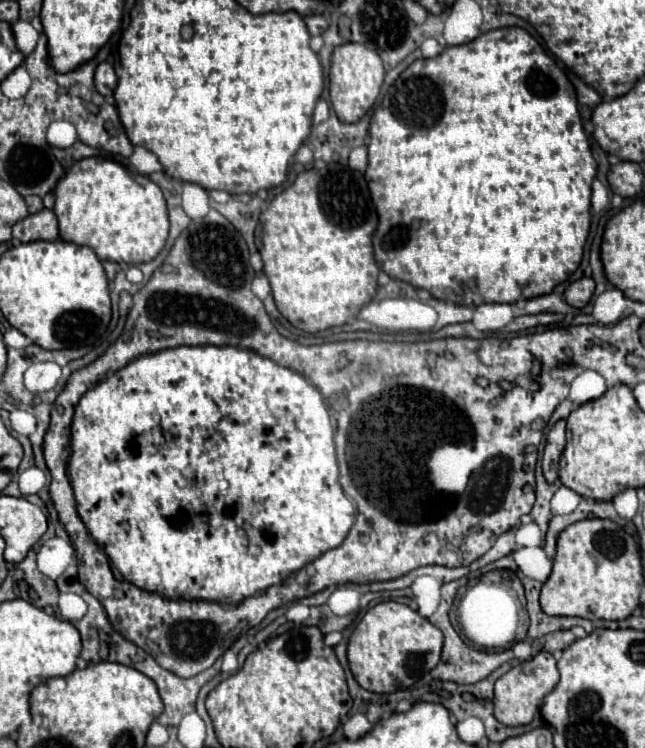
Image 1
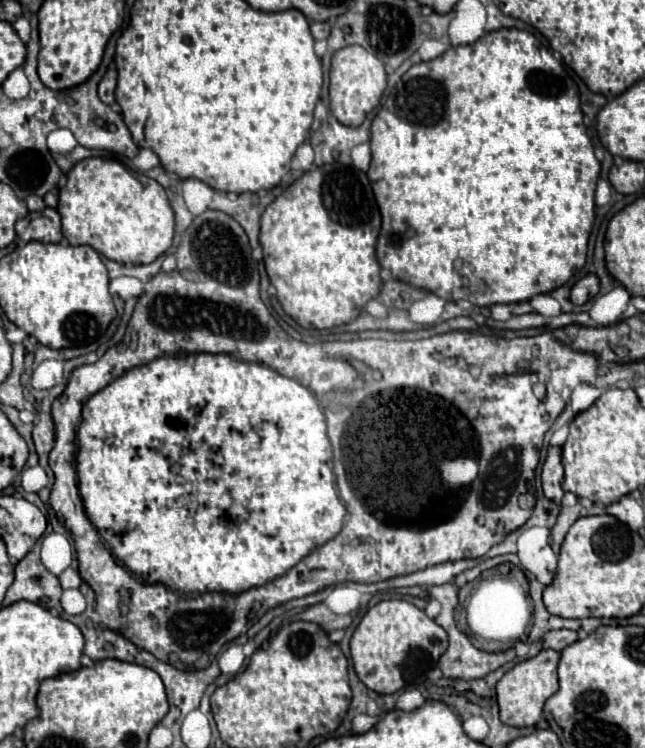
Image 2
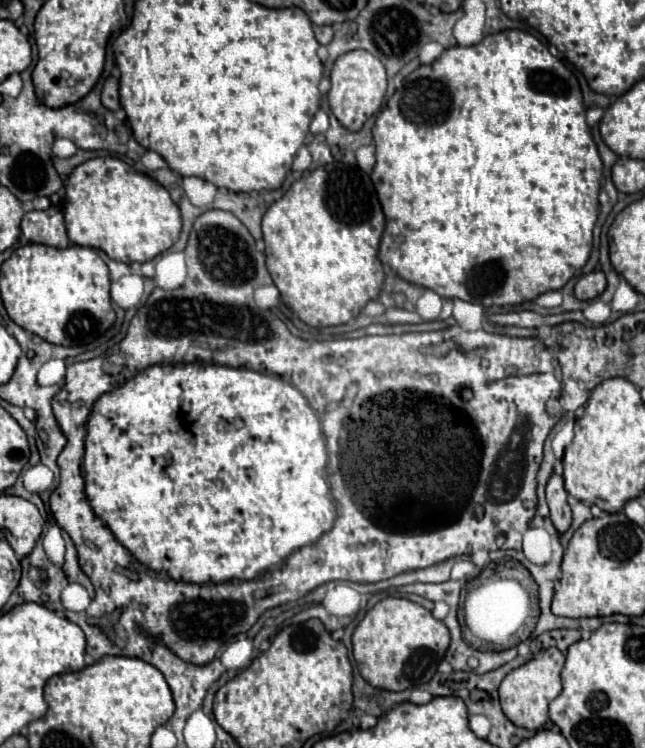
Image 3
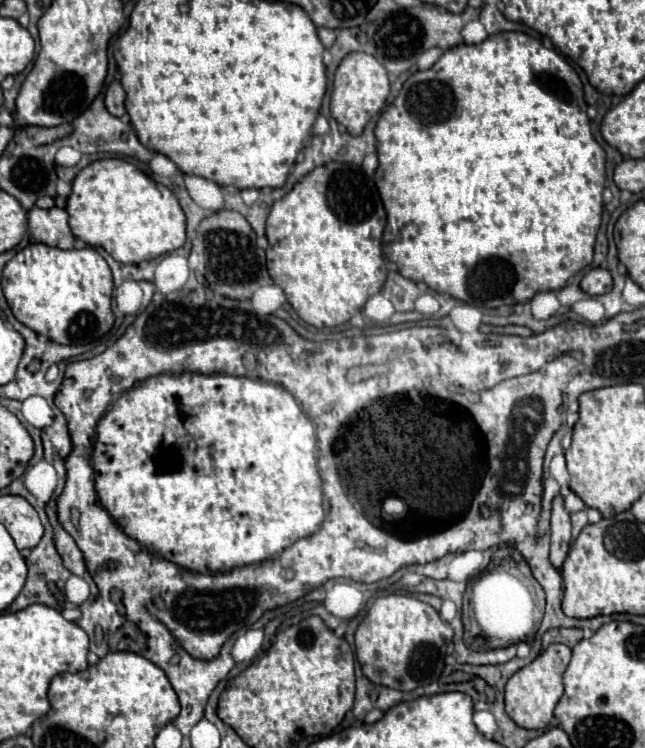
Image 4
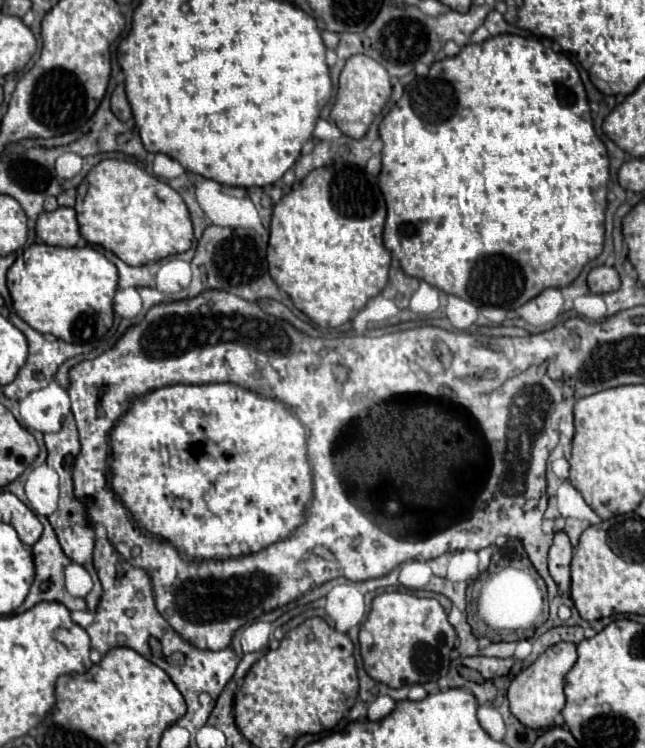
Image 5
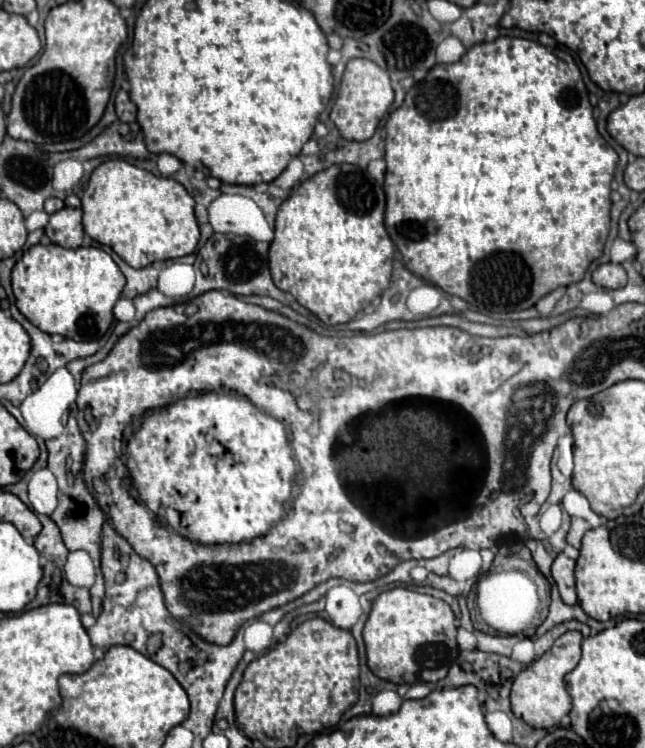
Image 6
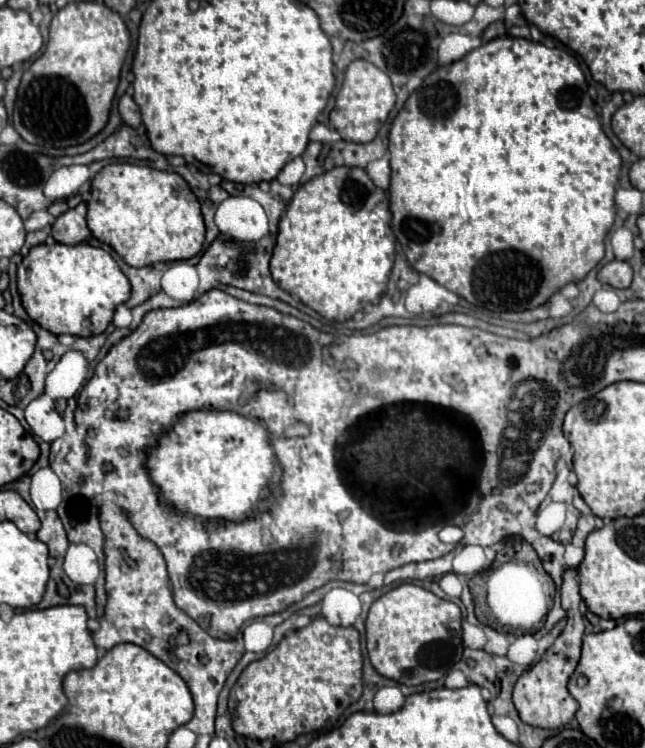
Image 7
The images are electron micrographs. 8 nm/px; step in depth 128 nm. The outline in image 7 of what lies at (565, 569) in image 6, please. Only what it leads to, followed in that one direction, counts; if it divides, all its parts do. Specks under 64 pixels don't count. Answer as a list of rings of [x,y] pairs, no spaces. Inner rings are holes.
[[[568,568],[564,572],[560,594],[562,594],[562,608],[568,612],[568,624],[562,630],[562,634],[556,638],[556,642],[542,654],[540,662],[534,664],[530,670],[526,670],[518,678],[514,686],[514,696],[512,696],[514,706],[526,724],[532,724],[536,728],[550,728],[550,730],[566,726],[578,710],[578,702],[572,698],[572,694],[566,688],[580,660],[580,648],[582,648],[582,636],[584,636],[584,622],[578,610],[582,598],[578,594],[578,574],[574,568]]]

